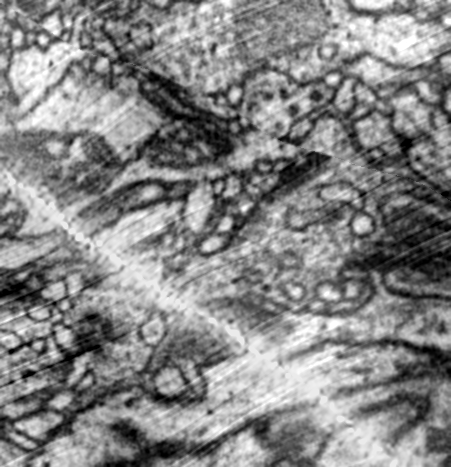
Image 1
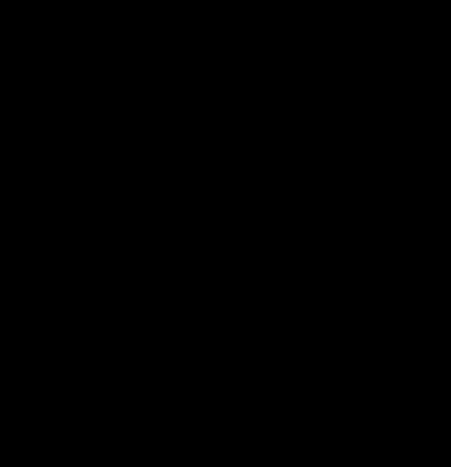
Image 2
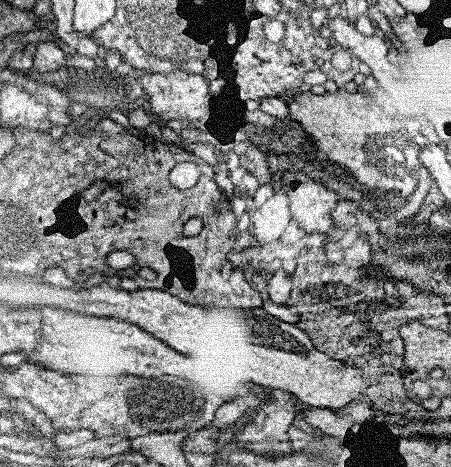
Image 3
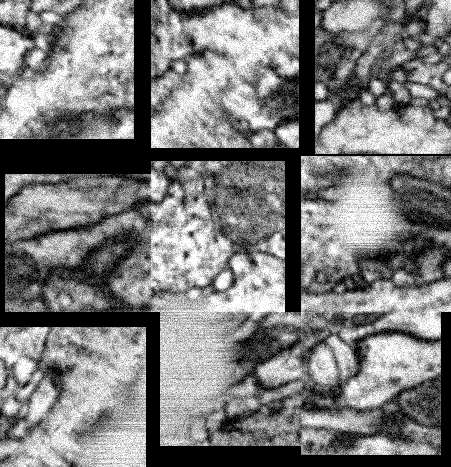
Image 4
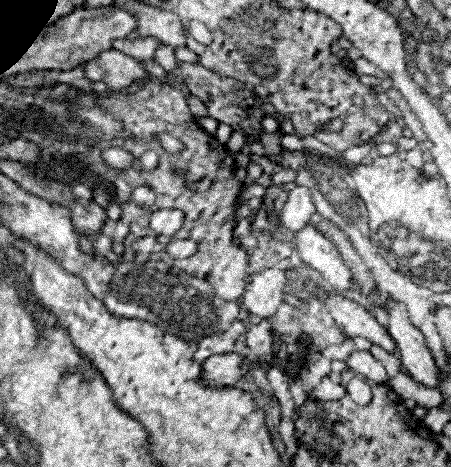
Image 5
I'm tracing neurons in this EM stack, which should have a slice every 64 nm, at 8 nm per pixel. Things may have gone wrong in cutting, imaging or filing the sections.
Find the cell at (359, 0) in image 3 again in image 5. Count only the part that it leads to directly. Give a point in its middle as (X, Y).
(449, 50)

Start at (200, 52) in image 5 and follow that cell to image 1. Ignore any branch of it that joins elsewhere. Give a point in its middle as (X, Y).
(263, 18)

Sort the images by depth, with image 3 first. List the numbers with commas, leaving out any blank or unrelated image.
3, 4, 1, 5

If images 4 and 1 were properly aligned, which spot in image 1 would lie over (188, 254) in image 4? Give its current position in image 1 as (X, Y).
(193, 64)

